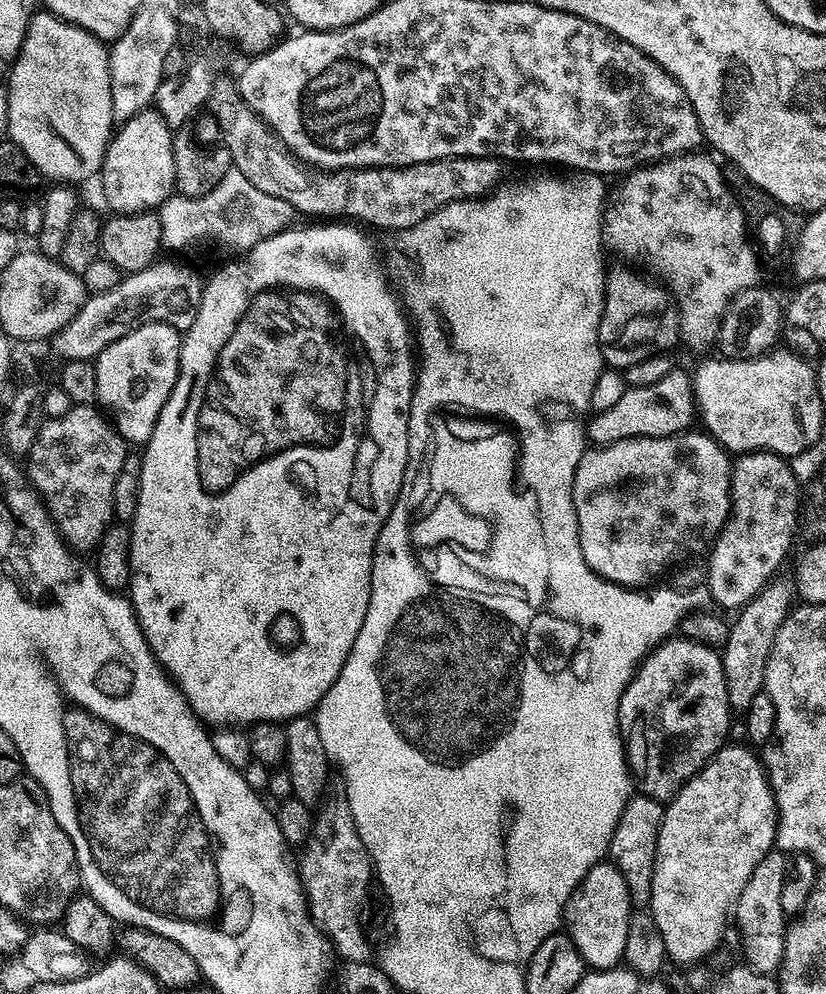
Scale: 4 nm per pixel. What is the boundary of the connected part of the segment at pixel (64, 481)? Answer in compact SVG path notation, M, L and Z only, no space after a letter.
M77 404L60 420L45 419L35 442L32 443L32 451L26 457L26 476L32 487L43 496L44 503L48 505L48 513L52 515L52 521L62 530L64 539L73 549L95 549L104 531L113 523L114 482L118 478L118 470L122 470L122 462L129 455L125 440L99 407Z

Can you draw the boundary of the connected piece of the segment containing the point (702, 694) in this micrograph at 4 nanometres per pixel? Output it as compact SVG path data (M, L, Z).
M669 638L652 649L641 660L620 699L619 733L624 738L624 754L639 795L667 802L679 794L680 787L696 775L729 739L728 715L724 661L717 649L683 638Z

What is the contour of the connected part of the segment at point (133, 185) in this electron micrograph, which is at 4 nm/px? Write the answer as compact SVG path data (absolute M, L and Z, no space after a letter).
M155 110L142 111L115 129L98 173L109 213L129 216L135 212L150 212L159 209L173 195L176 186L173 135L173 129Z

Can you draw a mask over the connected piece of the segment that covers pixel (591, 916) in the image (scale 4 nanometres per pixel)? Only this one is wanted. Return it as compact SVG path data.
M612 863L595 864L581 878L568 905L564 907L562 924L589 969L614 968L623 961L626 926L633 911L634 901L628 893L626 878L622 878L622 874Z

